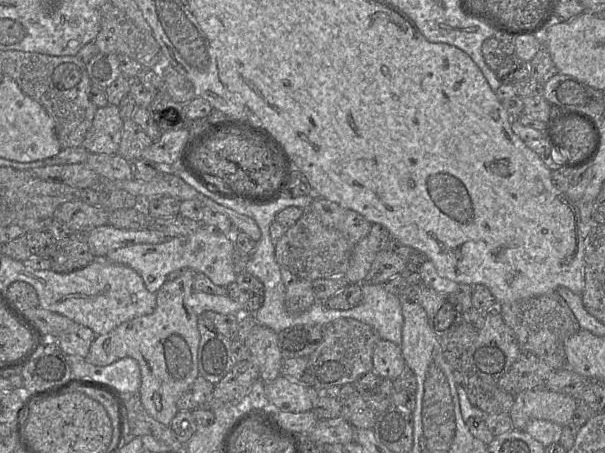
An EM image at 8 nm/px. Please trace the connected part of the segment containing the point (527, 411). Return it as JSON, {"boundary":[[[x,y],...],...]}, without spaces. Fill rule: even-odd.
{"boundary":[[[544,386],[518,393],[509,412],[512,426],[524,431],[532,419],[547,420],[565,426],[572,421],[576,398],[551,391]]]}

